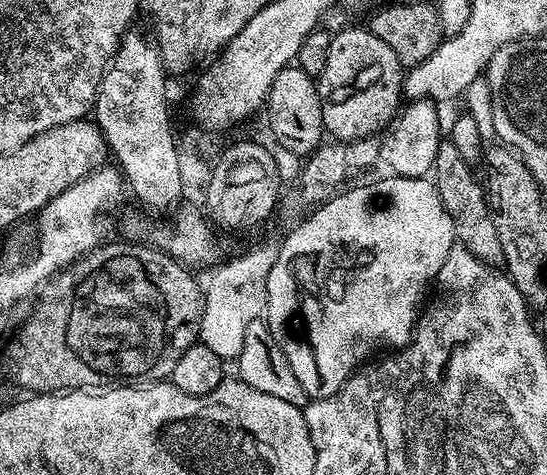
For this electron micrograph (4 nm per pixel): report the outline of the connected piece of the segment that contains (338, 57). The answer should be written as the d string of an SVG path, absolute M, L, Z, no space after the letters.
M349 27L339 33L338 31L334 32L325 69L316 80L318 96L321 97L324 130L340 142L370 138L380 134L381 129L385 128L384 130L386 130L396 118L403 101L404 74L405 69L393 49L372 33L370 29Z

